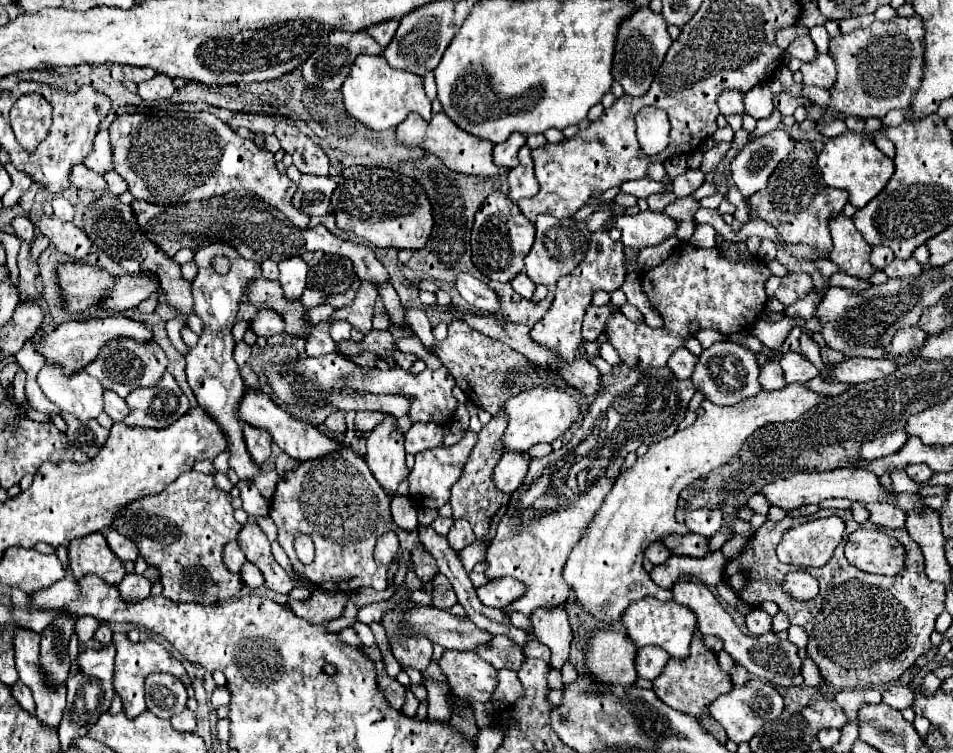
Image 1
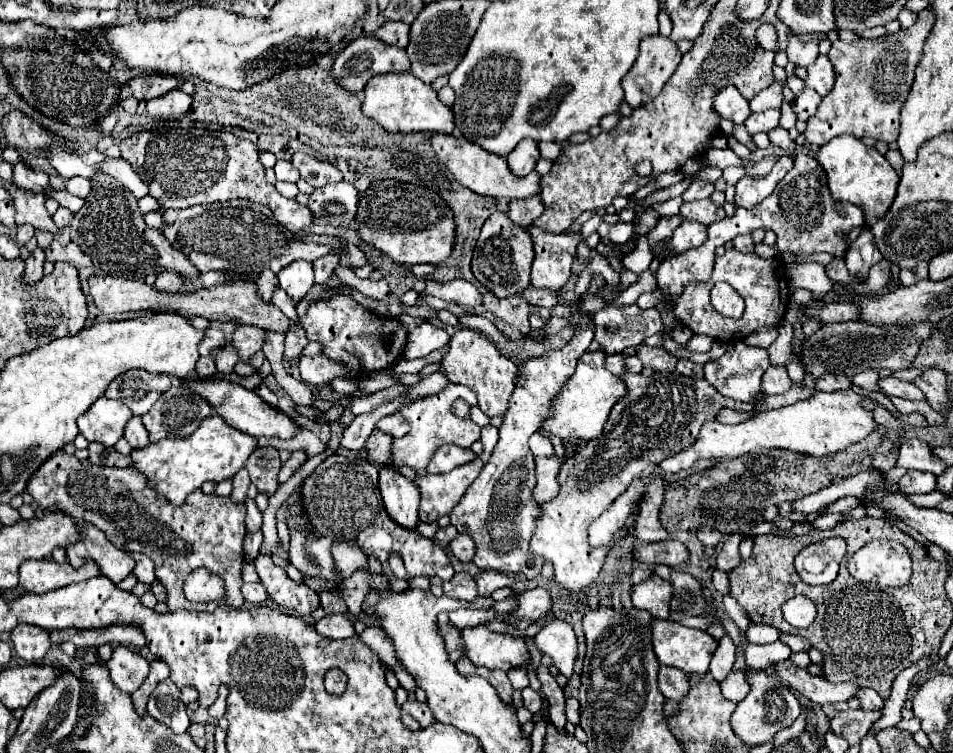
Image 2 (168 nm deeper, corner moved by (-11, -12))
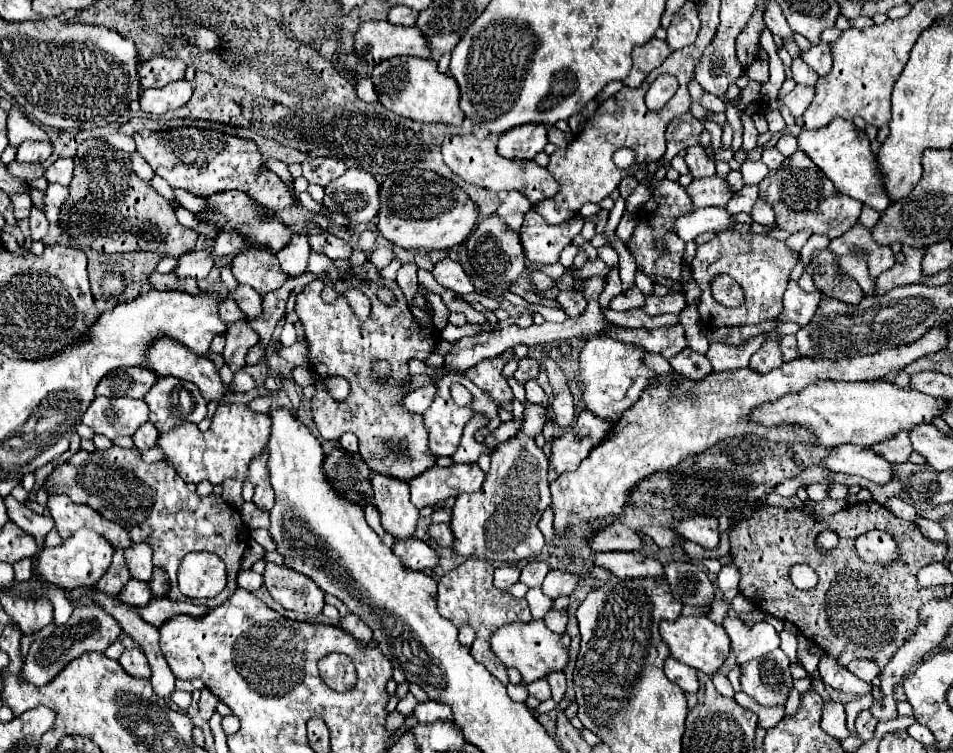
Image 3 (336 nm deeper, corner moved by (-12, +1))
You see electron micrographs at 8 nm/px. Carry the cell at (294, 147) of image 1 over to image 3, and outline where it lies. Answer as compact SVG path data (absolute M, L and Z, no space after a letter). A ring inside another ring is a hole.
M316 157L316 159L308 159L302 163L302 171L308 183L316 183L326 187L330 181L338 179L340 175L346 173L346 165L342 161L336 161L332 157Z

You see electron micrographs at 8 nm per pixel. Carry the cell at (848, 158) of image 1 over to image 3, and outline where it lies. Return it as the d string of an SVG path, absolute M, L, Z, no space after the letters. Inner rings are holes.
M836 117L834 121L830 121L830 125L822 129L816 131L802 129L802 133L796 139L798 139L798 149L804 151L824 171L824 175L834 183L838 191L842 191L852 199L862 201L864 205L870 205L880 213L886 211L888 197L884 195L882 175L878 175L876 159L874 153L870 151L870 141L864 135L864 131L856 129L852 121Z

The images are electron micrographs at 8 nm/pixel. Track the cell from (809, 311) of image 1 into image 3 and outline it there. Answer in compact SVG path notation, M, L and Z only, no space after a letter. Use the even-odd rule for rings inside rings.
M904 245L904 255L906 261L904 263L896 263L892 269L884 271L878 279L876 279L876 295L884 295L888 291L892 291L894 287L902 287L902 285L912 285L912 283L922 283L922 257L926 247L906 247Z

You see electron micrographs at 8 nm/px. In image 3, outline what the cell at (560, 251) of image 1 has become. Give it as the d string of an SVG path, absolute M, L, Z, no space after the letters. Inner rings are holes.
M530 209L524 215L524 223L520 227L520 243L524 249L524 255L532 263L550 265L558 261L560 251L570 245L572 237L580 233L584 225L584 219L580 215L560 223L560 225L548 225L542 215L538 215L534 209Z

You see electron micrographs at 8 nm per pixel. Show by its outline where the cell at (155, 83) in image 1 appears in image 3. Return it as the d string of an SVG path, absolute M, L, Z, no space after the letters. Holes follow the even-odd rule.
M184 79L170 83L168 87L162 87L162 89L148 89L148 91L142 91L140 95L140 107L146 113L162 115L166 111L186 105L192 97L192 91L194 91L192 85Z

